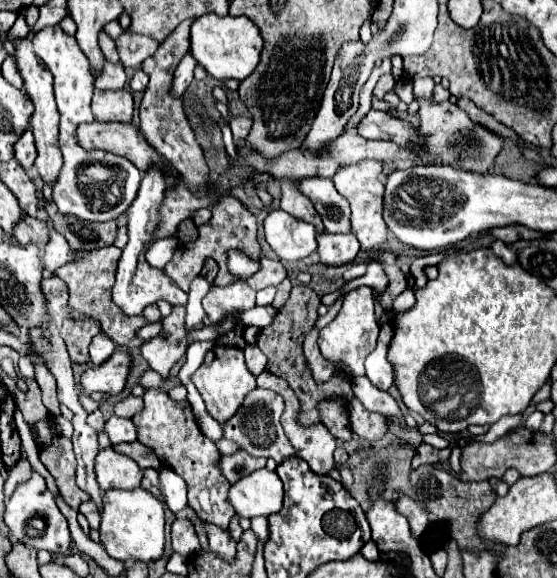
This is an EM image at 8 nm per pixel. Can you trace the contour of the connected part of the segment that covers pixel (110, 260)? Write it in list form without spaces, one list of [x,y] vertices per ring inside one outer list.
[[[102,247],[90,253],[84,253],[78,261],[62,265],[60,269],[56,269],[56,275],[60,279],[66,281],[68,289],[70,289],[70,307],[76,309],[78,313],[86,315],[86,317],[96,317],[102,323],[102,331],[114,339],[120,347],[126,347],[132,339],[136,339],[136,331],[142,329],[144,325],[148,325],[144,315],[136,315],[136,317],[128,317],[114,301],[112,301],[112,287],[116,281],[116,267],[120,261],[122,249],[116,247]]]

